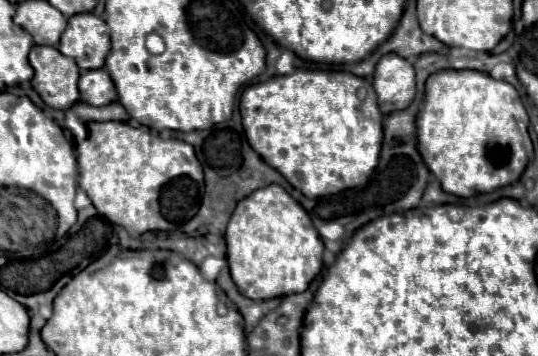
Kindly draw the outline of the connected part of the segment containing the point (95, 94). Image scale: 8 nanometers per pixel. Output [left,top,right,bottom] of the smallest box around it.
[79,69,117,107]

